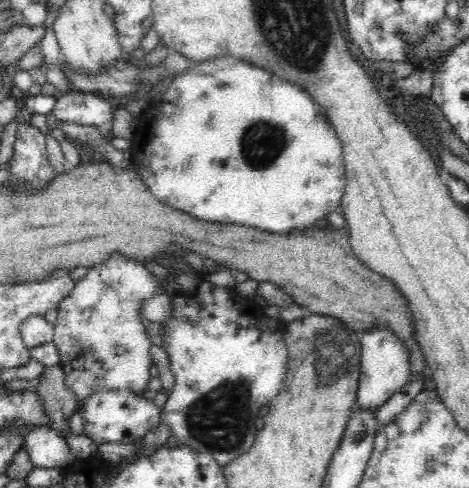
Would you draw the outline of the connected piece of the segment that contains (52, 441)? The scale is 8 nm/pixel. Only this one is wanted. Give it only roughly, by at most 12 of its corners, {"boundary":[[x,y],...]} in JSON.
{"boundary":[[42,425],[24,433],[32,466],[62,470],[76,461],[64,438]]}

